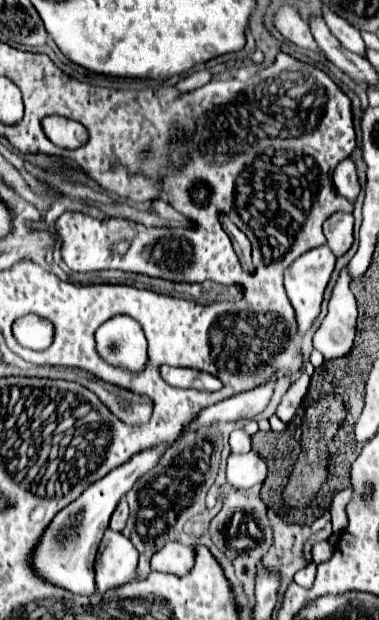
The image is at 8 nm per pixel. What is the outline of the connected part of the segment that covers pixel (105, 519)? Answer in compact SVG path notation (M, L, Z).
M153 448L149 452L137 454L133 460L111 470L105 478L87 486L85 492L75 502L71 502L67 508L63 508L53 518L49 528L45 530L45 536L41 538L37 552L33 552L35 570L41 576L45 576L47 580L53 580L53 584L63 586L65 590L69 590L73 594L91 596L95 592L93 562L95 562L95 554L97 554L99 542L103 538L103 532L109 526L109 518L111 518L117 502L121 500L121 496L125 496L131 490L131 486L135 484L135 480L139 476L143 476L147 470L157 466L163 452L165 452L165 448Z

